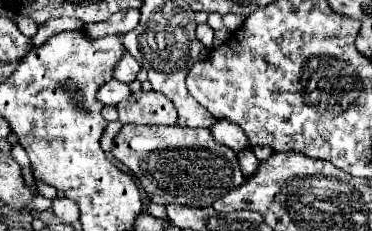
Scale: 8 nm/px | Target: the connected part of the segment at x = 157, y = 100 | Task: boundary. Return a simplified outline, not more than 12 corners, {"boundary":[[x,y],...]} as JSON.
{"boundary":[[156,91],[116,105],[122,123],[176,125],[176,109]]}

